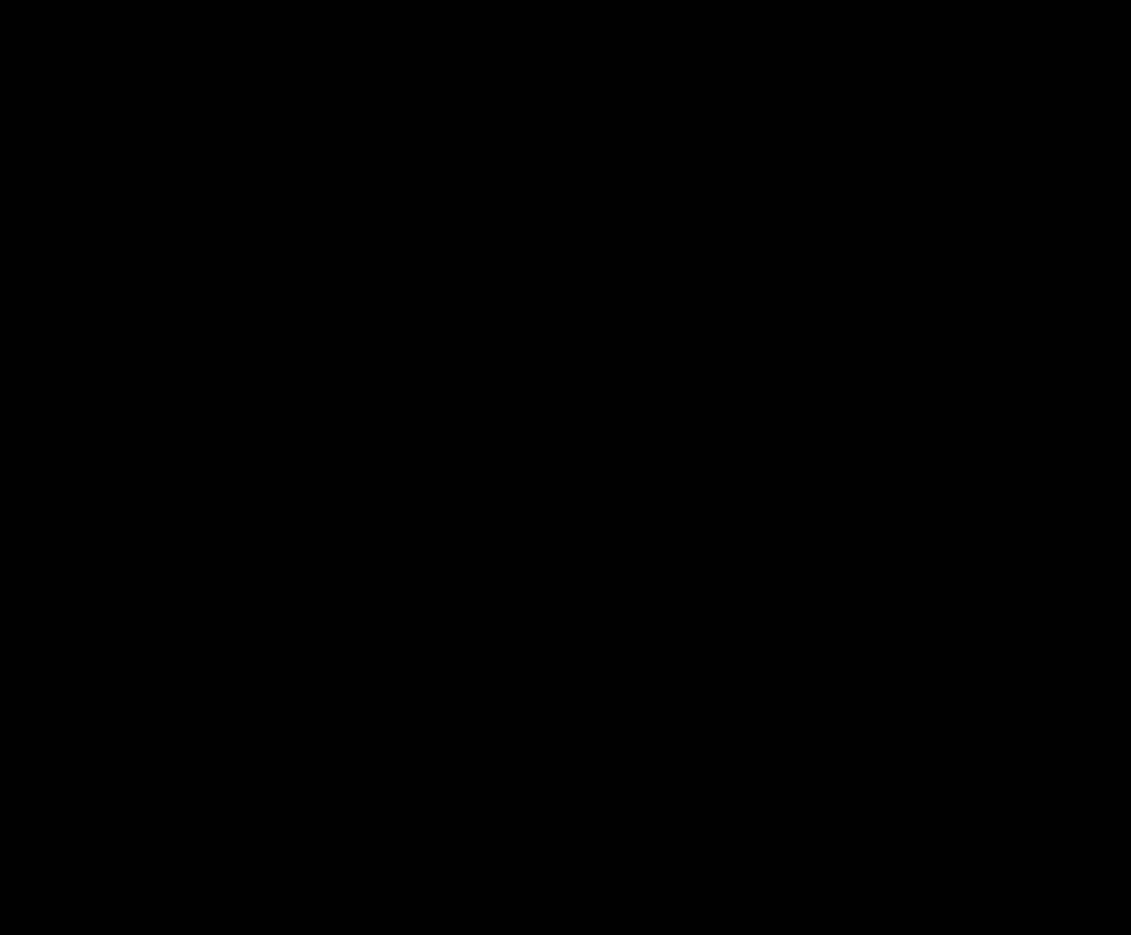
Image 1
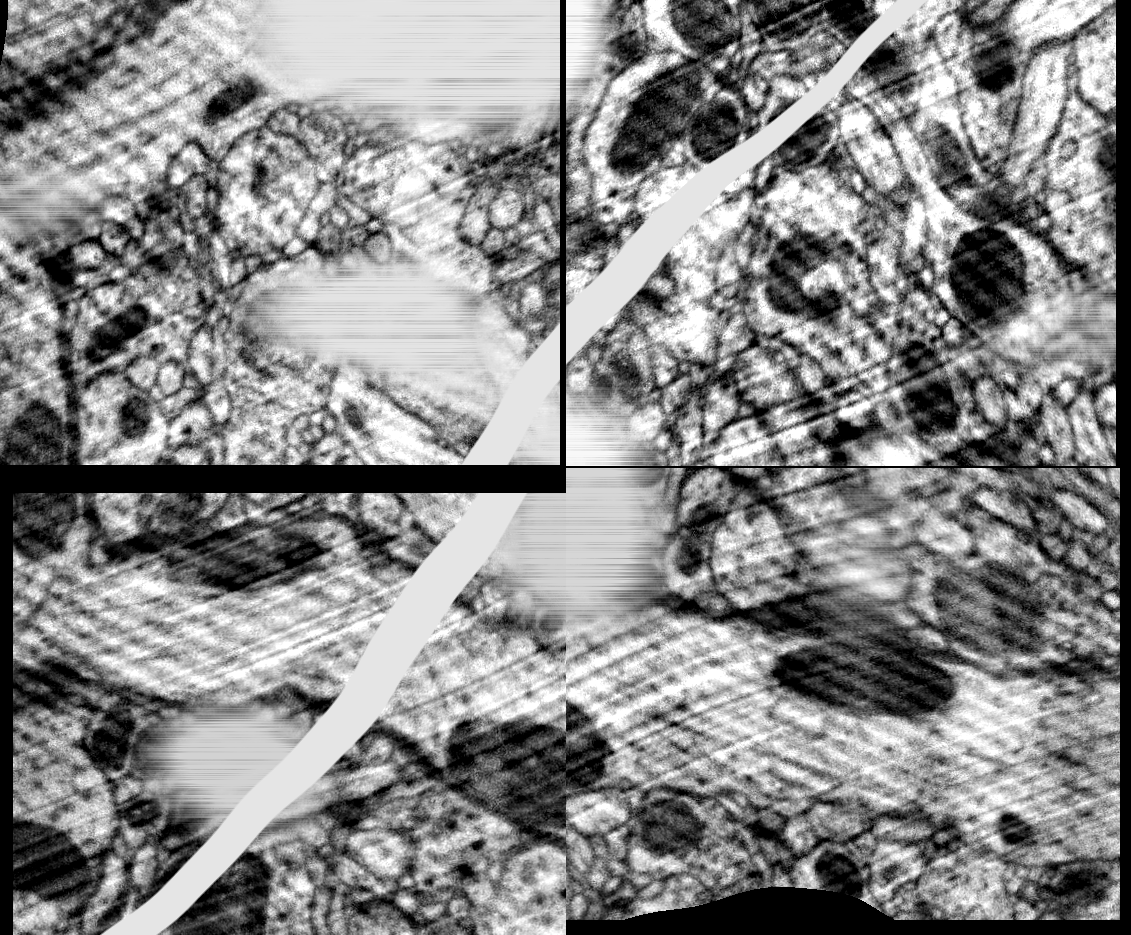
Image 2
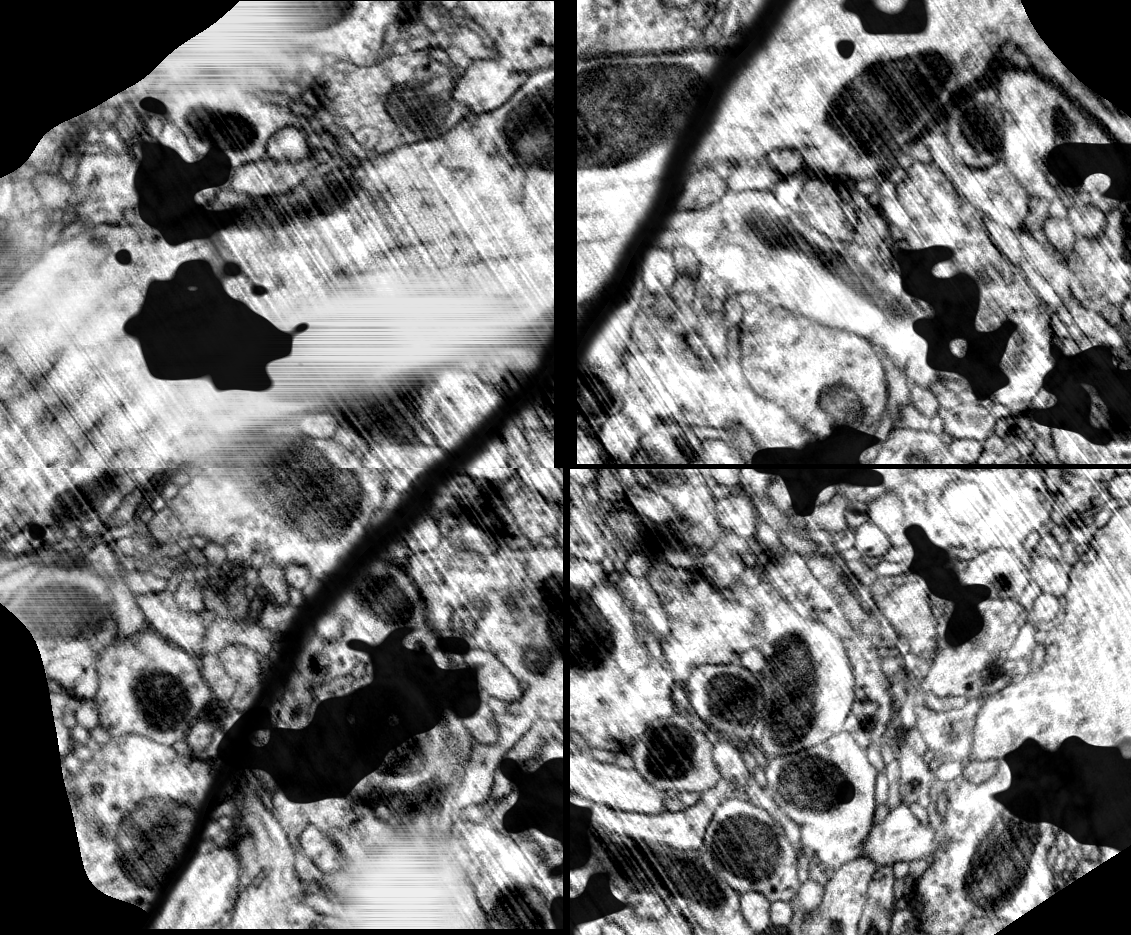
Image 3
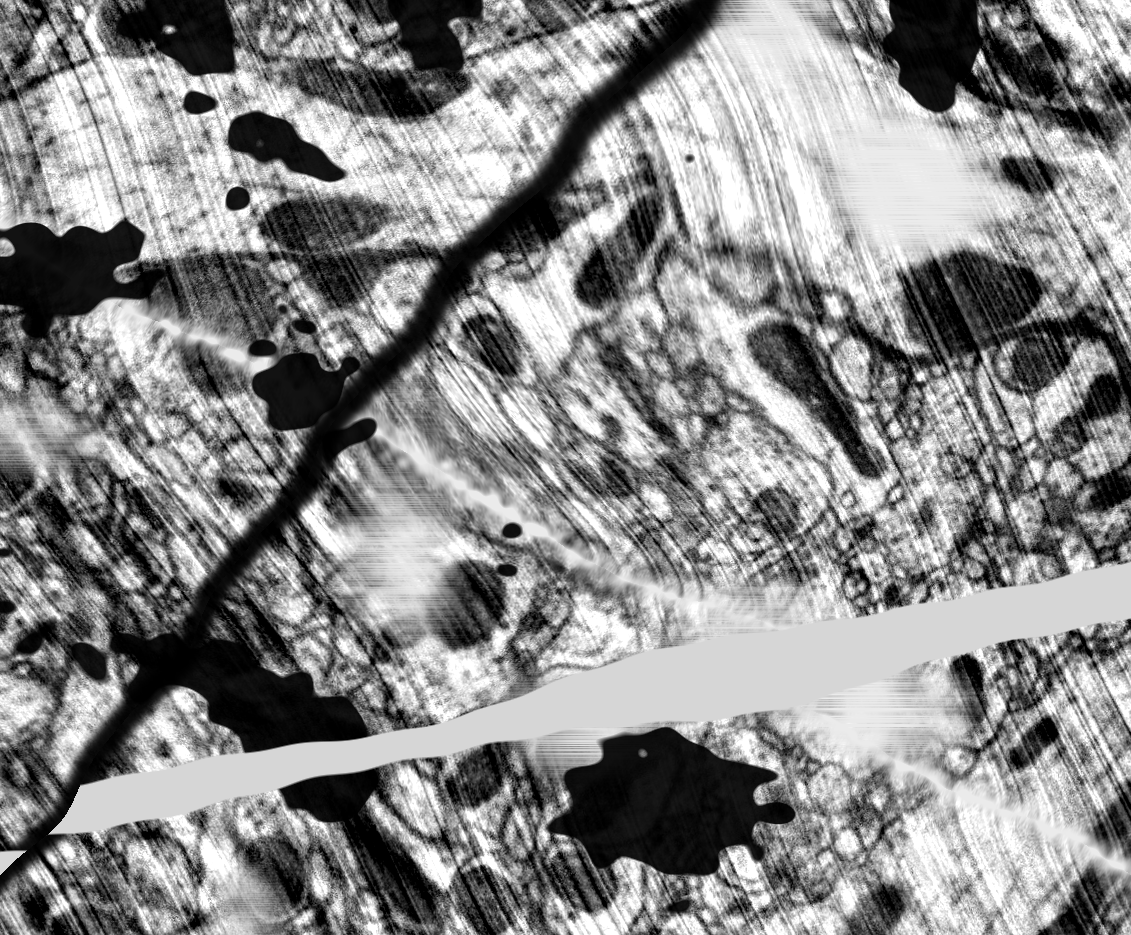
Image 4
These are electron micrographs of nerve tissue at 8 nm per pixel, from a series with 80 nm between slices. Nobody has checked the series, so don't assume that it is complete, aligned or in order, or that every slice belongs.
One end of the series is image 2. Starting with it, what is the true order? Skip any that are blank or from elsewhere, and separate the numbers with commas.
2, 3, 4

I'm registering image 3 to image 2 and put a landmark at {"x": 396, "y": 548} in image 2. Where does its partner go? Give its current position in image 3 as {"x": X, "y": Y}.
{"x": 781, "y": 166}

